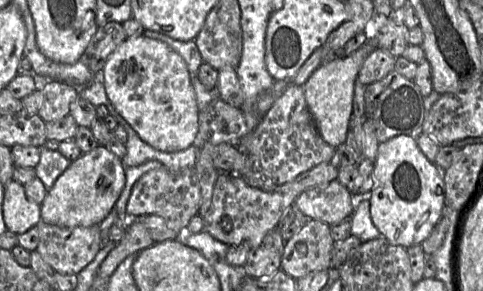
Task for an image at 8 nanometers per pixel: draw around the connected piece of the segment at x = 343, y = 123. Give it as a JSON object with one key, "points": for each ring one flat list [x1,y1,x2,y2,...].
{"points":[[375,37,367,39,353,54,321,64,303,85,305,99,317,129,323,140,334,148,338,148,346,140,355,82,365,59,375,49]]}

